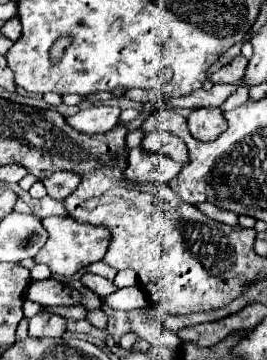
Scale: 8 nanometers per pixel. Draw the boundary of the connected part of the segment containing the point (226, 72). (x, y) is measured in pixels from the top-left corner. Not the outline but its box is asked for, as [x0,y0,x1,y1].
[211,55,247,85]

